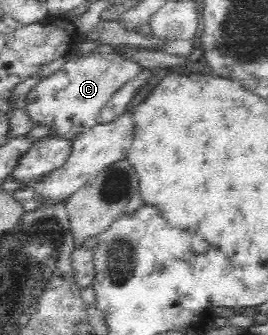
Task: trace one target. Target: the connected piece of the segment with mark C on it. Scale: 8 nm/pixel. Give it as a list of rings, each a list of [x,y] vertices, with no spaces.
[[[121,44],[99,45],[86,56],[78,55],[68,59],[64,66],[45,79],[41,79],[26,94],[25,112],[33,123],[46,125],[52,129],[52,134],[69,138],[74,137],[84,129],[97,124],[101,108],[111,99],[111,96],[143,69],[133,58],[127,58]]]

